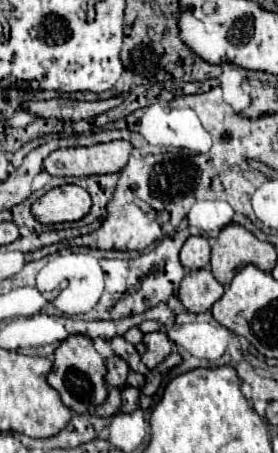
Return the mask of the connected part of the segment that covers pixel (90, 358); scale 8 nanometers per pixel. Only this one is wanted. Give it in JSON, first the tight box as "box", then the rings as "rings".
{"box":[48,335,108,415],"rings":[[[70,335],[66,341],[62,341],[62,345],[54,353],[54,371],[70,371],[68,375],[50,373],[48,383],[60,393],[64,405],[74,413],[78,415],[94,413],[94,409],[106,401],[106,395],[108,395],[108,387],[104,381],[106,363],[100,357],[100,353],[94,349],[92,339],[84,335]]]}

